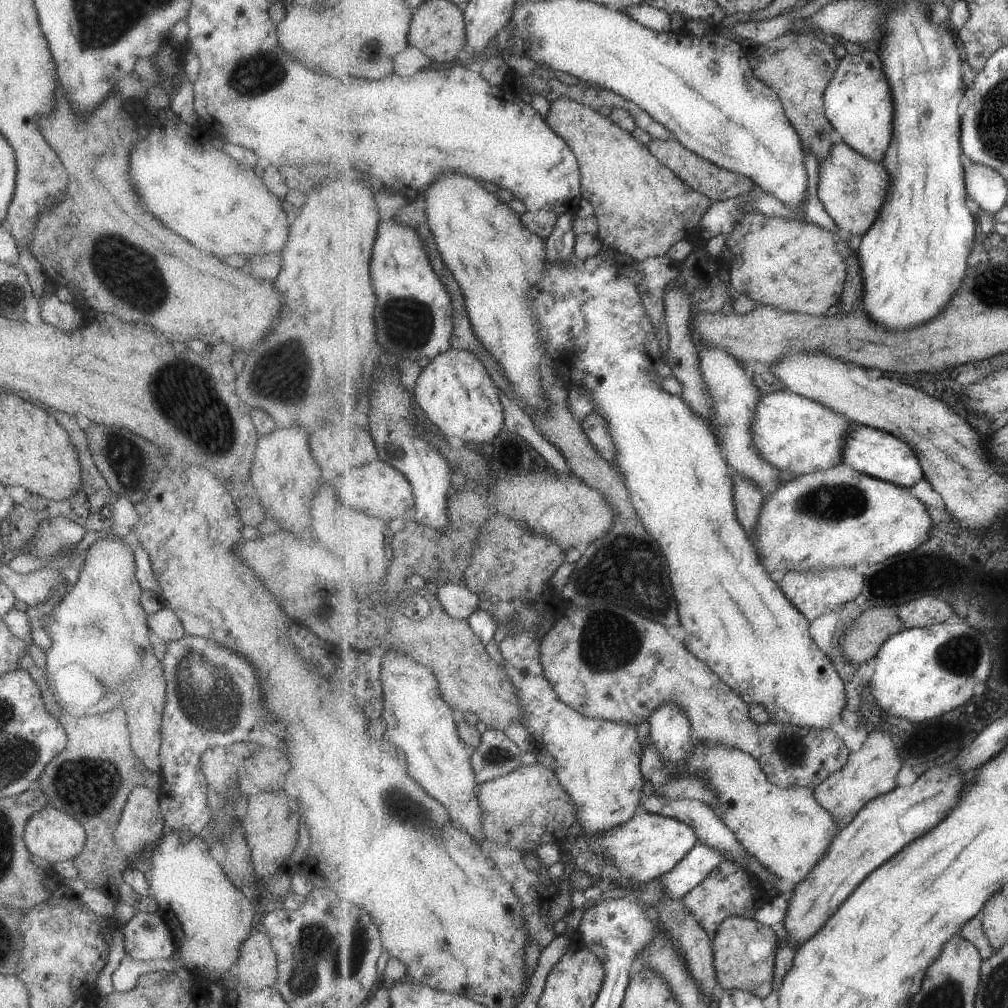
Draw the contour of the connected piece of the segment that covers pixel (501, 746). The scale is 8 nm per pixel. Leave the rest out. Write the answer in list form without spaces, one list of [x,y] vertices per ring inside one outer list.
[[[488,729],[482,734],[479,748],[474,750],[471,756],[475,782],[482,785],[517,770],[523,765],[521,754],[521,748],[503,731]]]

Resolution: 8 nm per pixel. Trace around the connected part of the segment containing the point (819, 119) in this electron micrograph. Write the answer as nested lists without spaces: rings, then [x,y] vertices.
[[[790,31],[768,43],[763,43],[759,50],[751,54],[751,64],[759,80],[763,80],[780,96],[797,132],[800,133],[805,151],[813,152],[819,162],[823,162],[835,142],[838,141],[836,131],[825,116],[823,94],[833,76],[840,67],[840,60],[835,58],[834,46],[827,44],[823,38],[809,32],[801,34]]]

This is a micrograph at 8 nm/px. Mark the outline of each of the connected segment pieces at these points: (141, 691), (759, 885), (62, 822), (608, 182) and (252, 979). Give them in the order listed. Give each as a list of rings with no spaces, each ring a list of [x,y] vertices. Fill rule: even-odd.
[[[107,536],[104,539],[98,539],[93,542],[86,551],[83,566],[77,571],[75,580],[72,582],[71,588],[65,592],[57,606],[51,608],[51,612],[47,616],[43,616],[43,630],[49,634],[51,638],[51,646],[45,650],[45,680],[48,680],[49,688],[52,696],[55,697],[57,704],[69,716],[93,716],[94,713],[113,712],[113,708],[121,708],[127,716],[127,730],[129,730],[129,746],[133,750],[133,754],[141,761],[141,764],[151,772],[158,774],[160,770],[159,747],[161,746],[160,724],[164,708],[165,696],[165,678],[163,678],[163,666],[153,654],[153,644],[156,641],[151,635],[147,627],[147,614],[141,608],[139,598],[141,595],[141,586],[135,578],[135,558],[131,554],[131,550],[123,544],[123,538],[117,536]],[[89,684],[97,684],[97,692],[89,692]]]
[[[732,860],[721,862],[719,867],[715,868],[699,886],[683,897],[685,906],[691,908],[693,916],[697,917],[701,926],[709,932],[709,936],[712,936],[713,940],[717,936],[719,924],[729,916],[755,919],[759,908],[771,900],[773,900],[773,896],[766,889],[764,881]]]
[[[47,804],[26,822],[24,843],[27,850],[51,865],[75,858],[83,850],[85,839],[79,822]]]
[[[570,98],[550,103],[547,124],[576,152],[582,172],[582,198],[588,201],[601,222],[605,244],[636,261],[666,256],[713,208],[714,200],[691,188],[676,172],[663,164],[632,133],[617,126],[610,115],[601,114]]]
[[[253,930],[239,946],[237,964],[230,983],[249,990],[271,988],[277,980],[277,960],[265,932]]]

